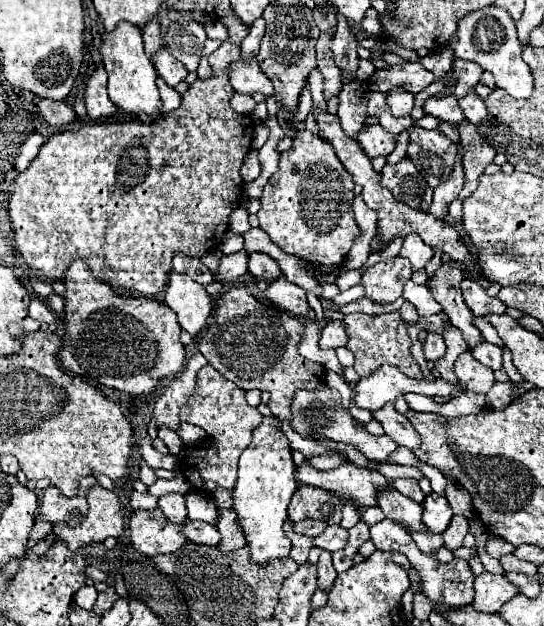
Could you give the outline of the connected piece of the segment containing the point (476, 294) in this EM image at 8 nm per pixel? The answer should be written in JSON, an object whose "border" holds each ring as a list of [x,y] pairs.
{"border":[[[463,279],[461,281],[461,289],[463,289],[463,299],[467,303],[467,307],[481,317],[493,315],[493,313],[505,313],[507,305],[503,301],[499,301],[497,297],[489,297],[485,287],[481,287],[481,283],[473,281],[473,279]]]}

